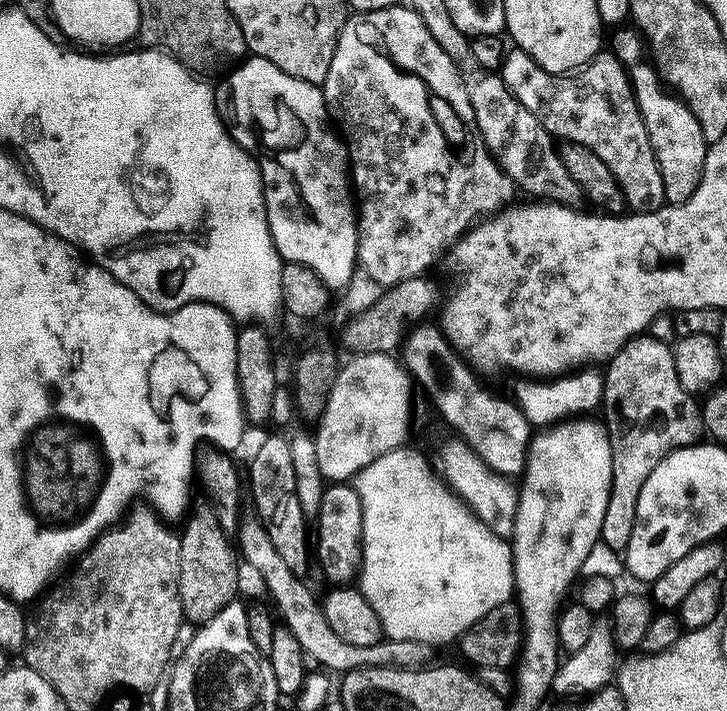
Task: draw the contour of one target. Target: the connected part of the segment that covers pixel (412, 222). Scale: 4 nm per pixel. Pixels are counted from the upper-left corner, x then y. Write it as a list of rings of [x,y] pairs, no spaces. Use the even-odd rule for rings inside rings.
[[[393,6],[373,12],[349,15],[348,19],[344,21],[336,43],[334,58],[330,62],[330,74],[326,74],[326,82],[322,87],[324,100],[330,105],[331,119],[334,121],[335,127],[342,133],[342,139],[348,149],[350,179],[355,199],[358,201],[358,219],[356,221],[358,264],[363,271],[374,278],[374,282],[378,282],[381,286],[401,284],[404,280],[415,276],[424,276],[439,248],[444,246],[446,248],[451,242],[458,240],[477,217],[484,218],[501,209],[508,202],[506,200],[512,192],[514,193],[512,180],[489,155],[488,148],[483,142],[482,134],[479,133],[478,126],[475,124],[474,109],[466,96],[466,89],[459,70],[454,62],[446,56],[442,47],[434,42],[430,31],[423,25],[422,18],[411,7]]]

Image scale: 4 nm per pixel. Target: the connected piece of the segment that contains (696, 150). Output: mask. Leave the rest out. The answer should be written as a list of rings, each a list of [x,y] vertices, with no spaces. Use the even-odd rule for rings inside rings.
[[[680,99],[676,104],[668,104],[668,100],[664,100],[664,108],[668,108],[668,112],[664,112],[664,116],[652,116],[656,124],[646,124],[646,130],[652,128],[648,137],[656,151],[665,201],[669,204],[681,204],[691,198],[694,190],[698,190],[710,144],[704,139],[702,126],[698,126],[698,118],[694,118],[683,100]]]

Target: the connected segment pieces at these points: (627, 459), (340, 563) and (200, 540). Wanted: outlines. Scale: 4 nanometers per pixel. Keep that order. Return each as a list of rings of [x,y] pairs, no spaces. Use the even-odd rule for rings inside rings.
[[[641,334],[628,341],[617,356],[607,361],[602,379],[603,423],[608,429],[612,454],[611,492],[606,518],[602,518],[600,539],[618,554],[630,542],[636,499],[650,470],[676,448],[689,448],[705,431],[697,397],[679,384],[673,349],[652,335]]]
[[[332,482],[325,487],[321,509],[314,521],[314,554],[320,558],[318,567],[329,585],[348,586],[359,577],[363,562],[363,512],[362,502],[351,483]]]
[[[211,506],[203,507],[187,517],[188,525],[185,526],[184,532],[179,533],[178,594],[185,621],[191,621],[196,626],[205,624],[207,620],[214,618],[214,614],[218,614],[218,610],[237,599],[236,583],[240,580],[240,572],[236,569],[238,552],[233,541],[232,544],[228,541],[229,533],[218,522],[215,510]]]

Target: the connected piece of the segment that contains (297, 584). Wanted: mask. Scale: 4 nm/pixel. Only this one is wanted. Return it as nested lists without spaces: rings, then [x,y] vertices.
[[[255,514],[247,516],[245,515],[238,524],[239,555],[242,557],[243,563],[245,560],[260,575],[265,590],[272,595],[272,600],[278,608],[283,627],[297,638],[304,652],[315,656],[323,669],[343,674],[360,668],[422,669],[435,665],[438,658],[436,657],[437,649],[426,642],[385,638],[372,646],[353,646],[350,642],[343,641],[331,629],[319,597],[316,598],[315,594],[311,592],[313,589],[301,577],[295,576],[290,570],[290,566],[286,566],[286,561],[278,555],[278,550],[274,550],[274,542],[270,542],[270,534],[266,534],[260,517]]]

